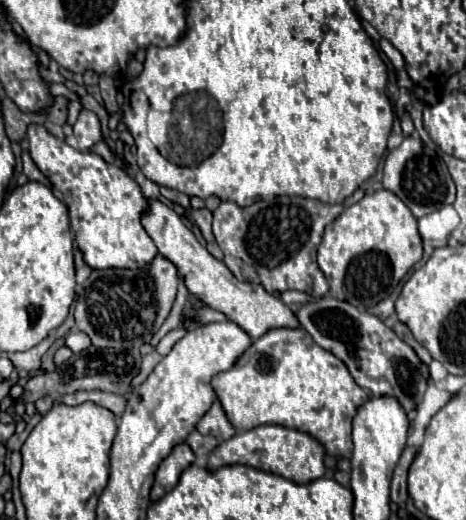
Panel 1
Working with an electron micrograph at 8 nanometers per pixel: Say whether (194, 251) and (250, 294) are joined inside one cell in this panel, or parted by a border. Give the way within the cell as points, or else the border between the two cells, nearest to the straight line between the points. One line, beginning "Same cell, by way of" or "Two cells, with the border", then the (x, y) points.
Same cell, by way of (214, 287)

